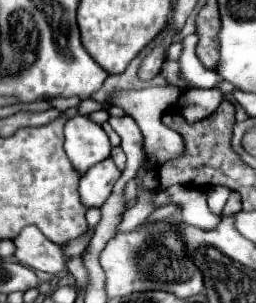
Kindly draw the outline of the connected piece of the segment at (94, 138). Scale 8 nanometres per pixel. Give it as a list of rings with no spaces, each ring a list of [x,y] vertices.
[[[86,115],[70,117],[66,123],[64,151],[78,175],[84,175],[92,165],[110,157],[110,139],[104,129],[92,123]]]

